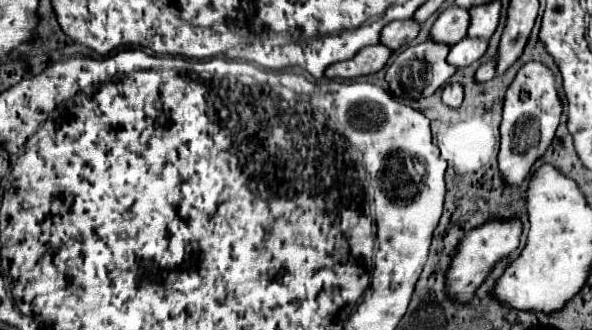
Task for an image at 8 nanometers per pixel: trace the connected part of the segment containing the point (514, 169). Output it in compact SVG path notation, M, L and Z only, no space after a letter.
M525 62L505 94L503 120L501 120L501 150L499 170L509 184L521 184L529 174L533 162L549 148L555 128L559 124L563 106L555 88L555 76L543 62Z

